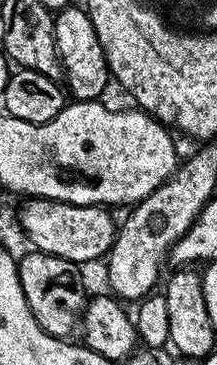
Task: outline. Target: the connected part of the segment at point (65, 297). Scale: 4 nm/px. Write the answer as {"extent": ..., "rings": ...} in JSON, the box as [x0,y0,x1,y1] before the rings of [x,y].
{"extent":[16,250,86,337],"rings":[[[28,250],[24,257],[19,257],[16,269],[22,282],[22,294],[26,294],[26,302],[38,326],[42,326],[42,330],[46,330],[46,334],[51,336],[71,337],[72,327],[81,323],[81,312],[86,303],[84,284],[80,281],[81,269],[78,265],[54,254]]]}

